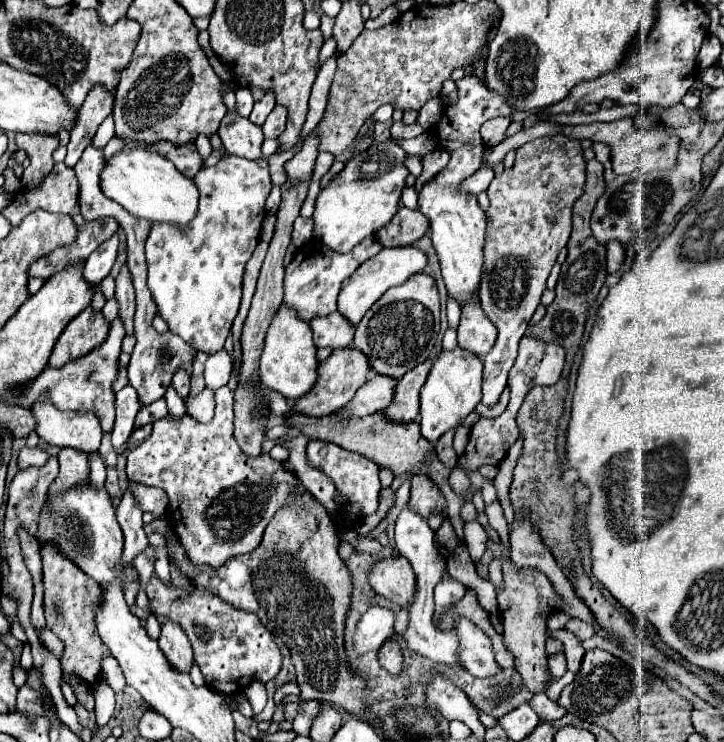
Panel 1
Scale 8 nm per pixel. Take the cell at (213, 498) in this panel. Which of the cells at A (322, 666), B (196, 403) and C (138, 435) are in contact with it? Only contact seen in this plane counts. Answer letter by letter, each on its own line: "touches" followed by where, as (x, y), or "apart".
A: touches (233, 556)
B: touches (212, 416)
C: touches (145, 439)

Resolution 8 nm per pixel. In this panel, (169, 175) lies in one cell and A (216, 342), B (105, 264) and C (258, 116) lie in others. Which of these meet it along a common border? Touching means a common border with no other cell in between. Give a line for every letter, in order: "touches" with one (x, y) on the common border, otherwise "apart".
A: touches (195, 211)
B: apart
C: apart

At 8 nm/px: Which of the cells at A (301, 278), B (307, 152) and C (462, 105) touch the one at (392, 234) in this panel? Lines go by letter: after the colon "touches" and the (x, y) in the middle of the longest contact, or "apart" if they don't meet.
A: touches (378, 241)
B: apart
C: touches (426, 217)

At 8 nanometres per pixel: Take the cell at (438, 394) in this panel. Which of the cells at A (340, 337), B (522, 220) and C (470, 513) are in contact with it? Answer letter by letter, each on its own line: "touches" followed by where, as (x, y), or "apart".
A: apart
B: touches (482, 379)
C: apart

